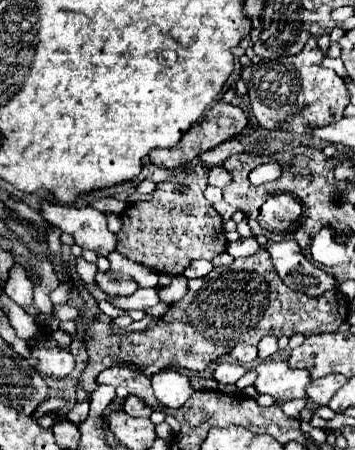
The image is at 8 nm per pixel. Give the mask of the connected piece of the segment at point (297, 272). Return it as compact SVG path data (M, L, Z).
M295 240L267 242L265 248L271 254L275 270L287 288L303 292L309 298L317 298L337 288L337 280L319 266L309 264Z

